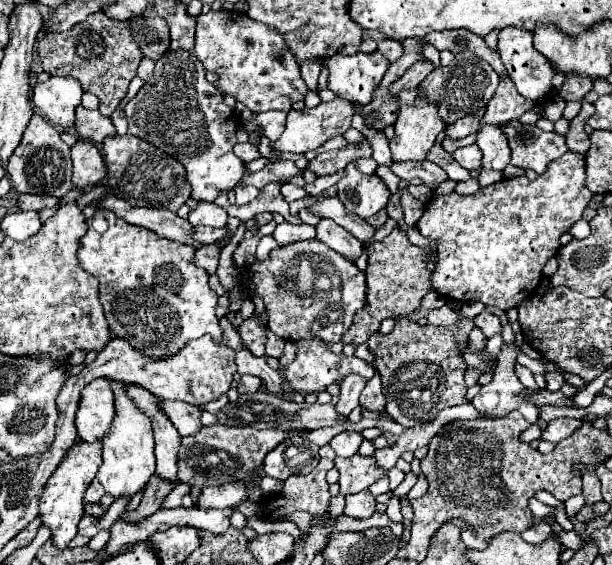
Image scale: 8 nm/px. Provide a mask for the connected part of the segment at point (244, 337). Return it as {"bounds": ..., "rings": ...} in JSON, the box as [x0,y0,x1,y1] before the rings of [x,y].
{"bounds":[239,316,265,356],"rings":[[[251,316],[241,324],[239,336],[241,336],[241,344],[249,352],[253,352],[253,356],[265,356],[265,328],[255,316]]]}

